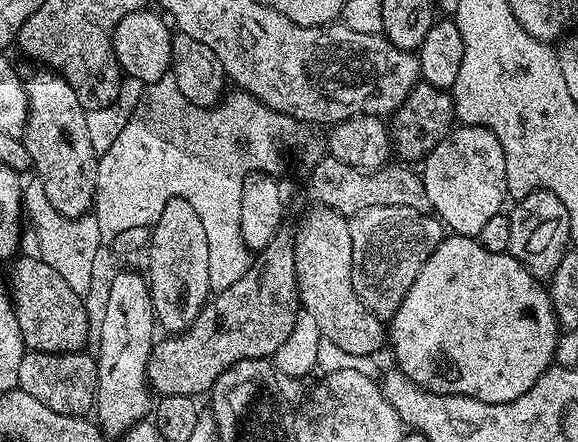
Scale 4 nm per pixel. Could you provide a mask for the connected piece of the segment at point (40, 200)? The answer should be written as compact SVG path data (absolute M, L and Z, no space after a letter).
M37 178L30 179L30 182L28 180L23 187L23 207L34 226L39 258L59 272L74 292L83 296L90 288L93 257L104 244L100 236L100 224L93 213L74 219L60 216L48 202L44 186Z

